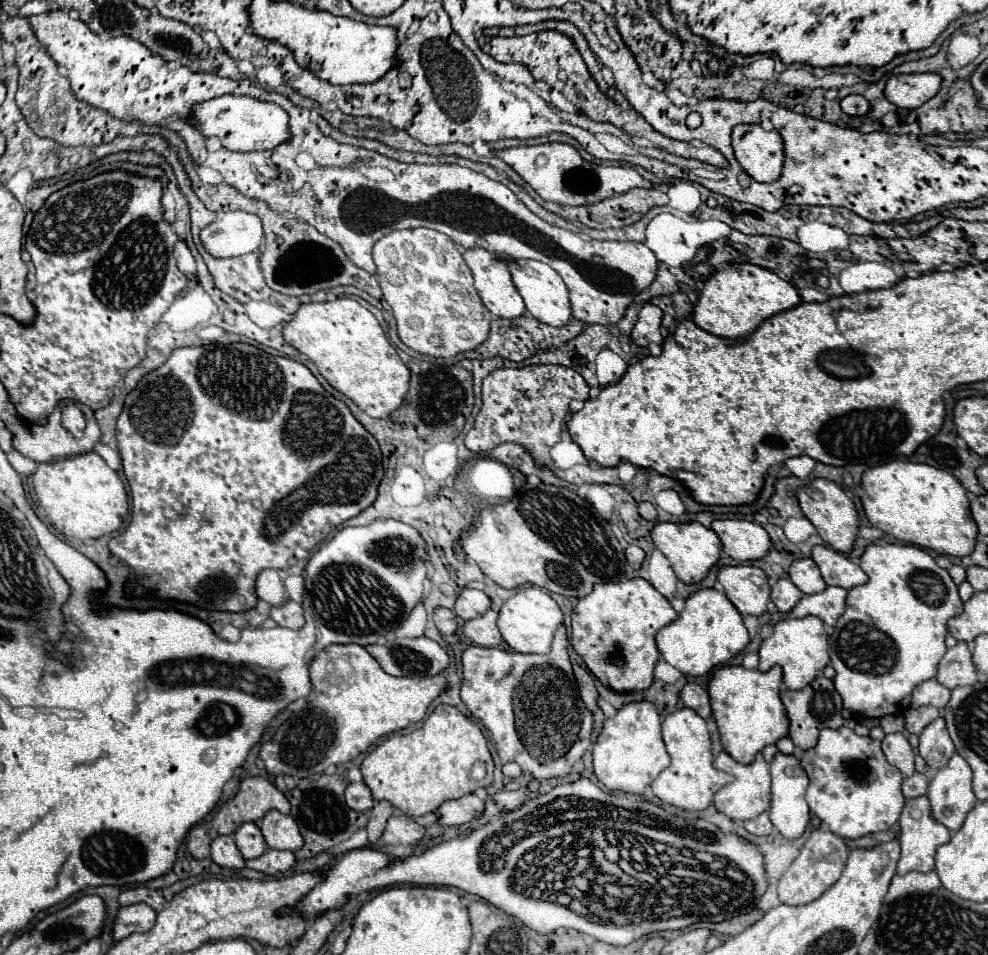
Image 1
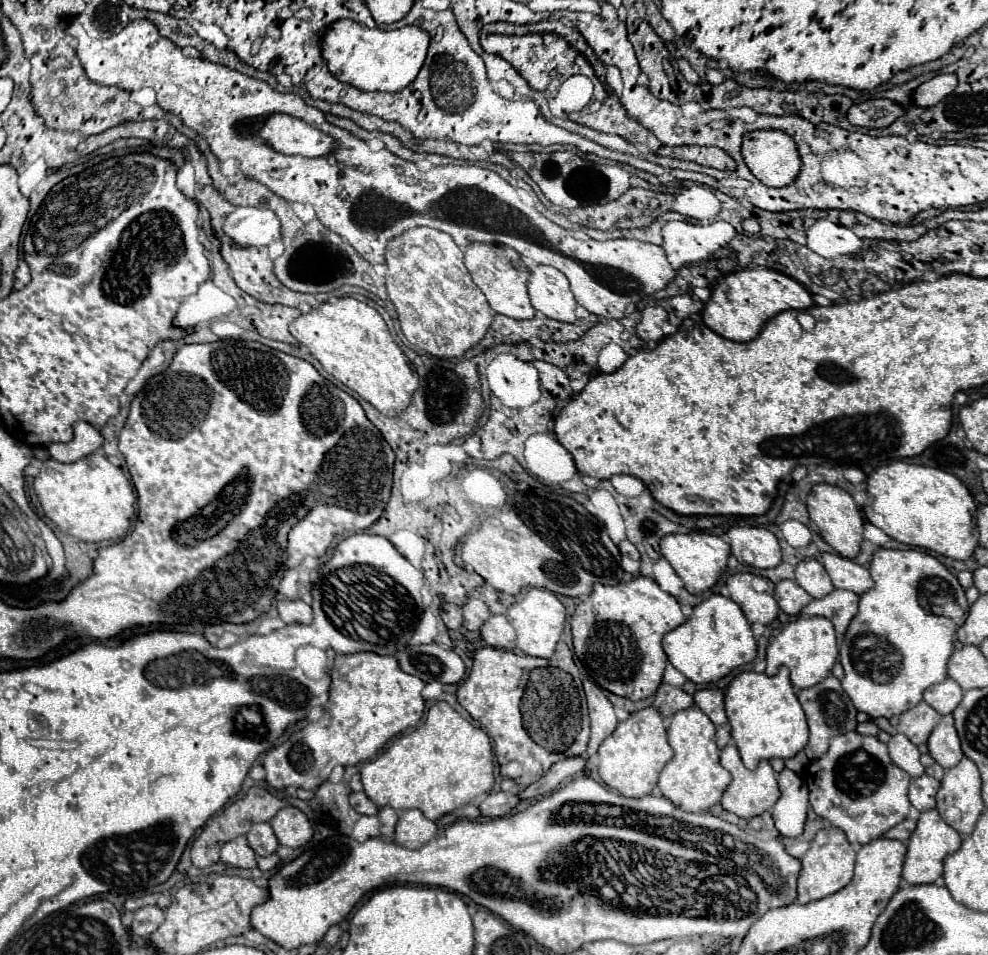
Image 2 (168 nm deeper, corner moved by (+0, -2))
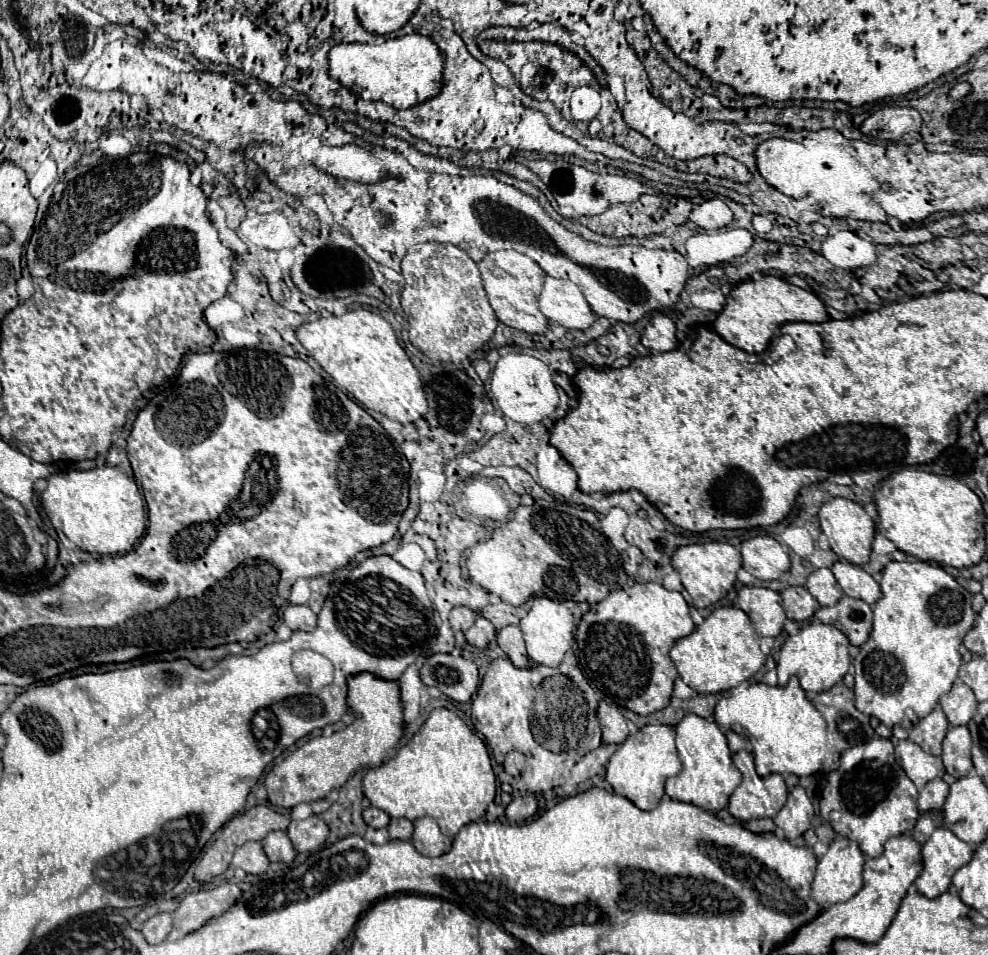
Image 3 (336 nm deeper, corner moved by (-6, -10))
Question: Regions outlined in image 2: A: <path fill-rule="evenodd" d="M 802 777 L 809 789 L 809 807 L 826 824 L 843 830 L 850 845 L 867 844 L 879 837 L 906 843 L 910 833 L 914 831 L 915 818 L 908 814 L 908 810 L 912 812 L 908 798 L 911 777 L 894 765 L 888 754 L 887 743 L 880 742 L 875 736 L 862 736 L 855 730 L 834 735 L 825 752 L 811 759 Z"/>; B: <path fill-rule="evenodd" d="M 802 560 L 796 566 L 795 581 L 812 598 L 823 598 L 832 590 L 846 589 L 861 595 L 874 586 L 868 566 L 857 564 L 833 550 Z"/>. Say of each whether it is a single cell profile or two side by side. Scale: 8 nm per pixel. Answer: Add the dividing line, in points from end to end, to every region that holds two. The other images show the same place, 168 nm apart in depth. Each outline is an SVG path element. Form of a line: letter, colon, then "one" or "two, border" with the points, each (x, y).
A: two, border (910, 817), (904, 818), (896, 825), (890, 827), (883, 836)
B: two, border (818, 557), (818, 561), (835, 588)

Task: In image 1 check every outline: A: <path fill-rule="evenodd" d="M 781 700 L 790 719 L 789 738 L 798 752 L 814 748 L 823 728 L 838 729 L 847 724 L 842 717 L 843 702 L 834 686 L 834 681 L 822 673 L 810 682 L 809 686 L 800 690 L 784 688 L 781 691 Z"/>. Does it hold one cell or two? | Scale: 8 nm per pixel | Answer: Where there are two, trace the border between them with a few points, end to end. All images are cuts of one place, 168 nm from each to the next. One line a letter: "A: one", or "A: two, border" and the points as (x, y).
A: one

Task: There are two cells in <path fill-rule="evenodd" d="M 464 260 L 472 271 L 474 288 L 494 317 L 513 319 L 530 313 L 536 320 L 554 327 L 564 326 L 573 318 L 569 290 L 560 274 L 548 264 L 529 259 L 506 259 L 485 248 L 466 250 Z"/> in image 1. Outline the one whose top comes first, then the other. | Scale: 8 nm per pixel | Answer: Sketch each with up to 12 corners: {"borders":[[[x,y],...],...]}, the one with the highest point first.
{"borders":[[[470,248],[464,260],[494,317],[527,313],[506,258]],[[507,259],[527,313],[543,324],[573,318],[569,290],[537,260]]]}

